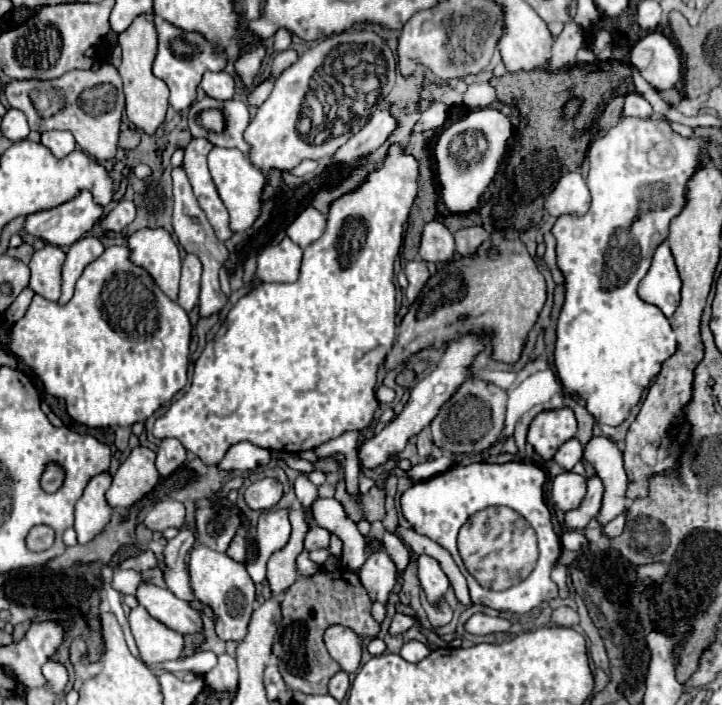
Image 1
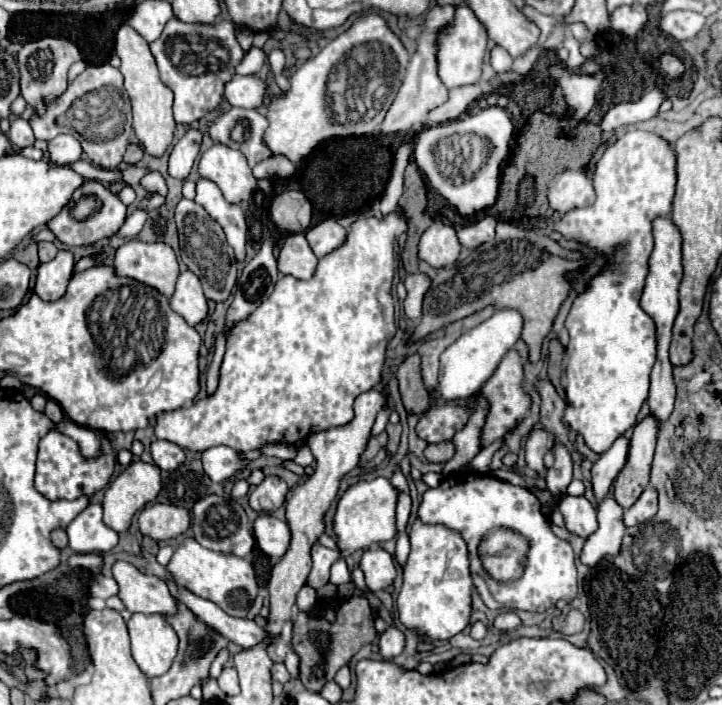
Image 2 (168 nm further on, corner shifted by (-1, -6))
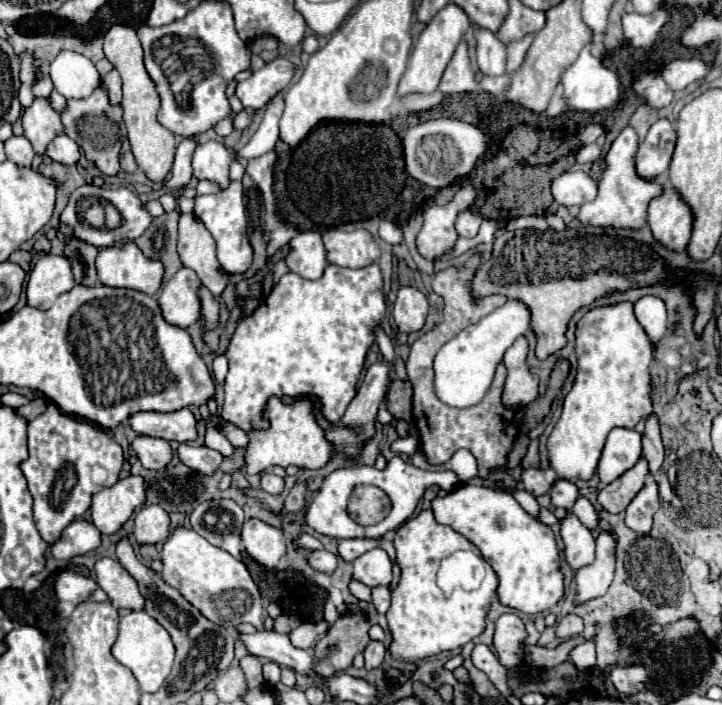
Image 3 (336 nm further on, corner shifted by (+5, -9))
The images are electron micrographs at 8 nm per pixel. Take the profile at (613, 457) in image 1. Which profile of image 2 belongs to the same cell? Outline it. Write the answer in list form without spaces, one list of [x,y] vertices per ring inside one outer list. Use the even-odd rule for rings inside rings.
[[[607,496],[597,508],[599,528],[585,540],[579,560],[587,566],[595,566],[601,558],[613,556],[621,548],[621,538],[625,532],[623,526],[623,508],[615,502],[613,496]]]

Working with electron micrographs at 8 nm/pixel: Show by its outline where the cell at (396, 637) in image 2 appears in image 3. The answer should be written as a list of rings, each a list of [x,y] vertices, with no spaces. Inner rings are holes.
[[[371,641],[371,643],[367,645],[367,649],[363,651],[363,657],[365,657],[365,669],[367,669],[367,671],[373,671],[373,669],[381,667],[385,653],[387,653],[387,647],[385,647],[383,643]]]

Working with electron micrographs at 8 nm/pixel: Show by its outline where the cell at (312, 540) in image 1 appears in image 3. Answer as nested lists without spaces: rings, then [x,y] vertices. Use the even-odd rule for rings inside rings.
[[[313,551],[309,557],[307,557],[307,563],[315,569],[315,571],[321,571],[321,573],[327,573],[331,575],[335,569],[337,569],[337,555],[329,553],[329,551]]]

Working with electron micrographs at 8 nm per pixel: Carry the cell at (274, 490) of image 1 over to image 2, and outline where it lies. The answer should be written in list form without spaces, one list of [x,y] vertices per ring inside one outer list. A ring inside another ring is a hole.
[[[267,476],[249,494],[249,506],[257,514],[271,514],[285,502],[285,496],[287,496],[287,484],[277,476]]]

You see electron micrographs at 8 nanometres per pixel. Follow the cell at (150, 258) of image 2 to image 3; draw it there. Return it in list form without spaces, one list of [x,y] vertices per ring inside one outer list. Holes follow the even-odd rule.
[[[127,241],[99,251],[97,275],[107,287],[125,287],[157,295],[161,289],[163,265],[161,261],[147,259],[133,241]]]

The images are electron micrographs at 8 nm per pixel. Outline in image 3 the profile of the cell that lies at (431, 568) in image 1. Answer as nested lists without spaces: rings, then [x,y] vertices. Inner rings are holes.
[[[431,509],[421,511],[417,517],[407,519],[397,529],[393,543],[395,543],[401,577],[397,587],[391,591],[391,607],[387,611],[387,625],[391,633],[389,653],[397,661],[417,663],[431,655],[459,649],[465,643],[479,637],[485,631],[485,619],[493,599],[497,597],[497,585],[499,585],[493,567],[481,557],[479,549],[451,527],[437,523]]]

